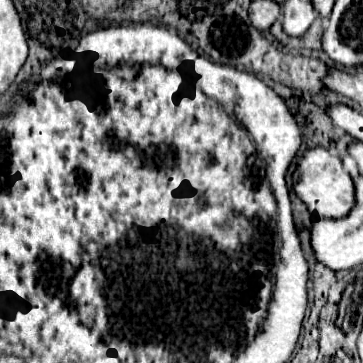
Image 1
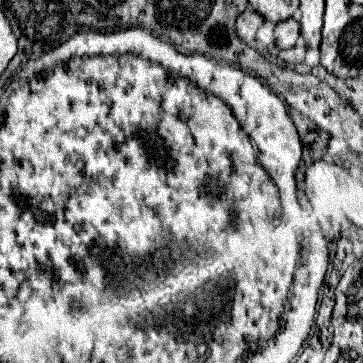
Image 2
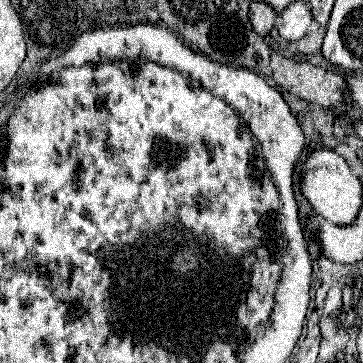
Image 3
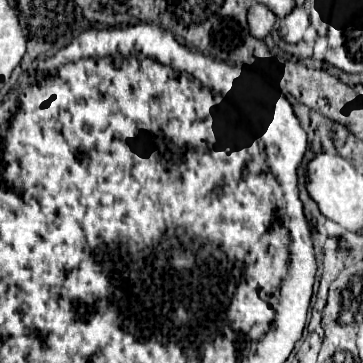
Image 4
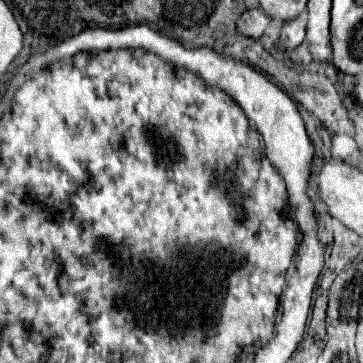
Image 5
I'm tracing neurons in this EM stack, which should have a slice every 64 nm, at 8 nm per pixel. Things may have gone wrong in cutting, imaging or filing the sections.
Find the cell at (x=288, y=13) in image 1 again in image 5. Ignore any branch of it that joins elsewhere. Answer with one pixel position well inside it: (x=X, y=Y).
(x=291, y=36)

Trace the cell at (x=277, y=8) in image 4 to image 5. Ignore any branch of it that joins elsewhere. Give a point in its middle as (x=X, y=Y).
(x=283, y=1)

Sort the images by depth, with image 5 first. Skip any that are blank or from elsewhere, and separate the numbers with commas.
5, 2, 4, 3, 1

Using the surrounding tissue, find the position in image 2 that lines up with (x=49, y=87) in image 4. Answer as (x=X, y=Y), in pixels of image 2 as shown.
(x=42, y=90)

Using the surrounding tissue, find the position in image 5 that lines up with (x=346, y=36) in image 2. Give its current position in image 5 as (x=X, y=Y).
(x=353, y=33)

